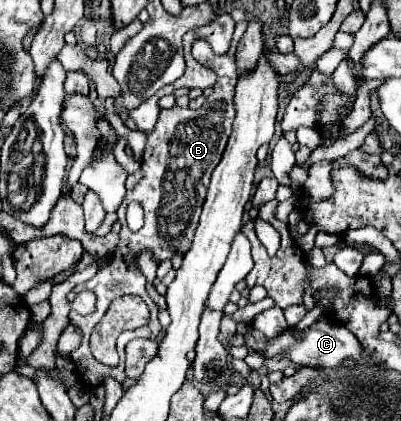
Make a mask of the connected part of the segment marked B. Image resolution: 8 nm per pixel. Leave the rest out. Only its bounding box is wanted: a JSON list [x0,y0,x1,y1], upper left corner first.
[67,21,247,391]

